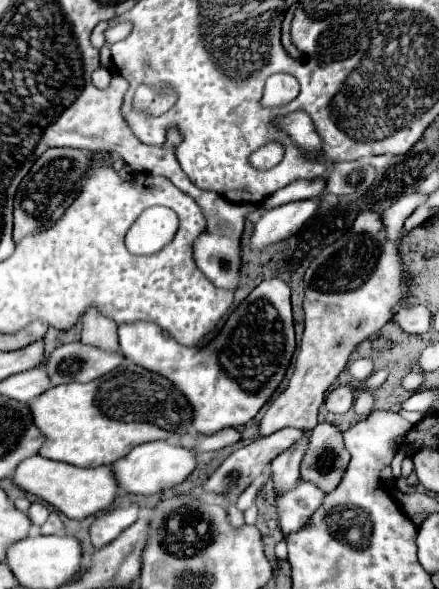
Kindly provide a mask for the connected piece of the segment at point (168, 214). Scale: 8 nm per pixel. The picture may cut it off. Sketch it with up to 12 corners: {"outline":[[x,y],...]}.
{"outline":[[146,209],[126,233],[134,255],[152,255],[172,241],[172,209]]}

